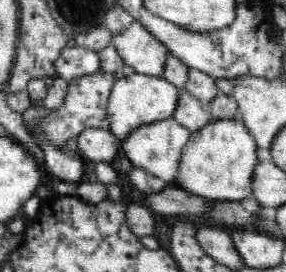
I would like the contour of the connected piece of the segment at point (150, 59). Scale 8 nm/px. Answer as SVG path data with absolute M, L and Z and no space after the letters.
M133 20L126 30L116 33L111 44L137 74L163 77L169 51L138 21Z

